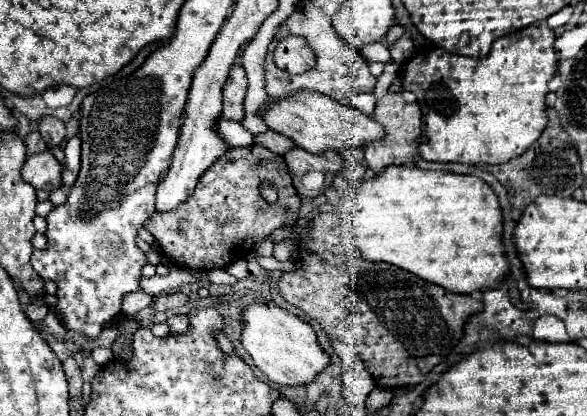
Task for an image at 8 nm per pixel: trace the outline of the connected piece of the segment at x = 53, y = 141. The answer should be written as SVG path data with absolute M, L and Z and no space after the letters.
M44 116L44 118L40 120L40 134L44 136L48 148L58 146L58 144L62 144L64 134L66 134L64 122L58 120L58 118L54 118L54 116Z

